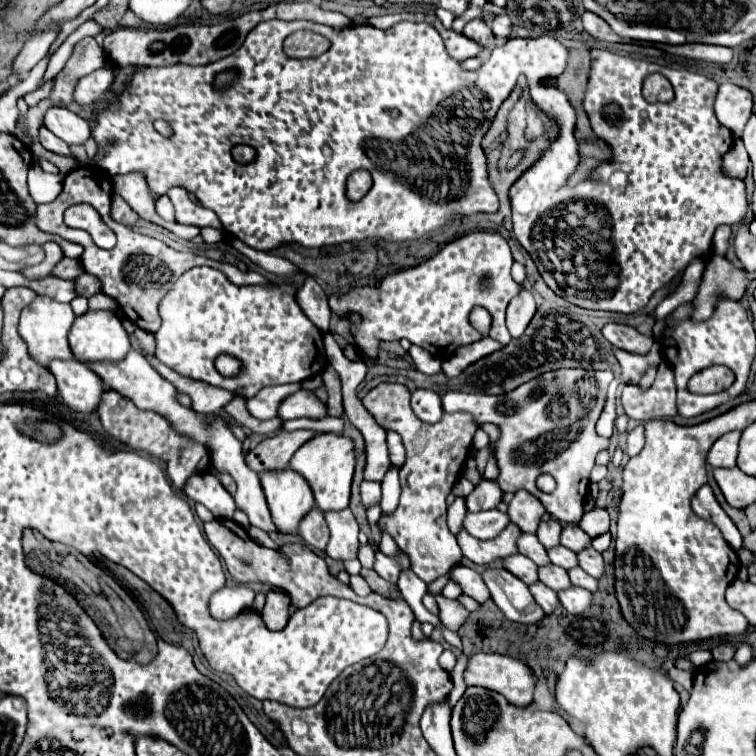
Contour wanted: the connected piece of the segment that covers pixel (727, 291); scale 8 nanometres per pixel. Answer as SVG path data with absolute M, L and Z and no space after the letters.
M712 256L706 264L700 292L694 298L696 310L692 314L692 320L708 320L716 310L716 304L722 300L722 296L728 300L740 300L750 280L752 274L734 268L724 256Z

